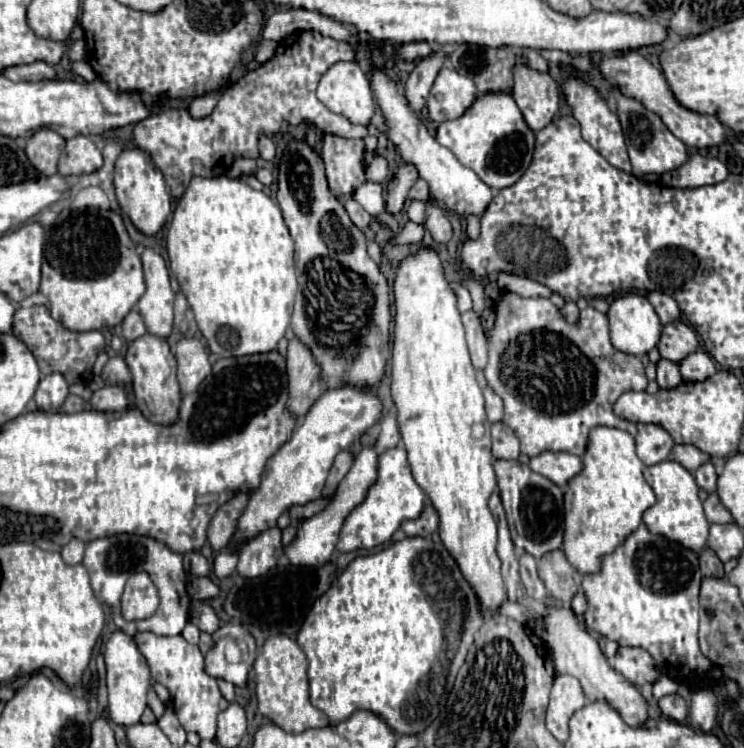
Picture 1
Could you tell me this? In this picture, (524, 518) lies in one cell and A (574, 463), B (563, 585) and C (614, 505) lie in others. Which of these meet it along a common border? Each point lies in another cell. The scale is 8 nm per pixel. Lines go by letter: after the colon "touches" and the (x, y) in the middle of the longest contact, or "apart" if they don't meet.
A: touches (545, 477)
B: touches (547, 552)
C: touches (563, 518)

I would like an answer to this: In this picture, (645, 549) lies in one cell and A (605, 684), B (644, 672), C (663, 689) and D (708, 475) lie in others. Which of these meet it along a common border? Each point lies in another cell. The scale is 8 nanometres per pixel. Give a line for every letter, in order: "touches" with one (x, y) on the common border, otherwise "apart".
A: touches (589, 630)
B: touches (645, 651)
C: touches (670, 676)
D: apart

